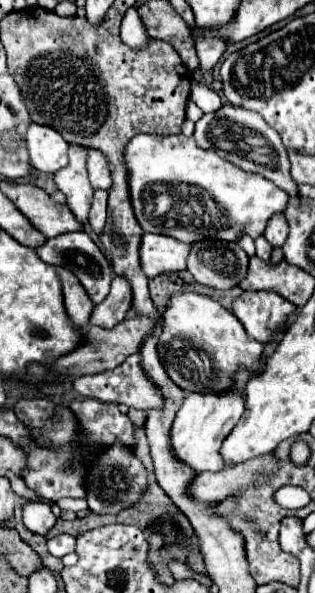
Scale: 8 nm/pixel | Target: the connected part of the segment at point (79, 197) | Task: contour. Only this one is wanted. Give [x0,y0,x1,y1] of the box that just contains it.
[55,144,93,224]

